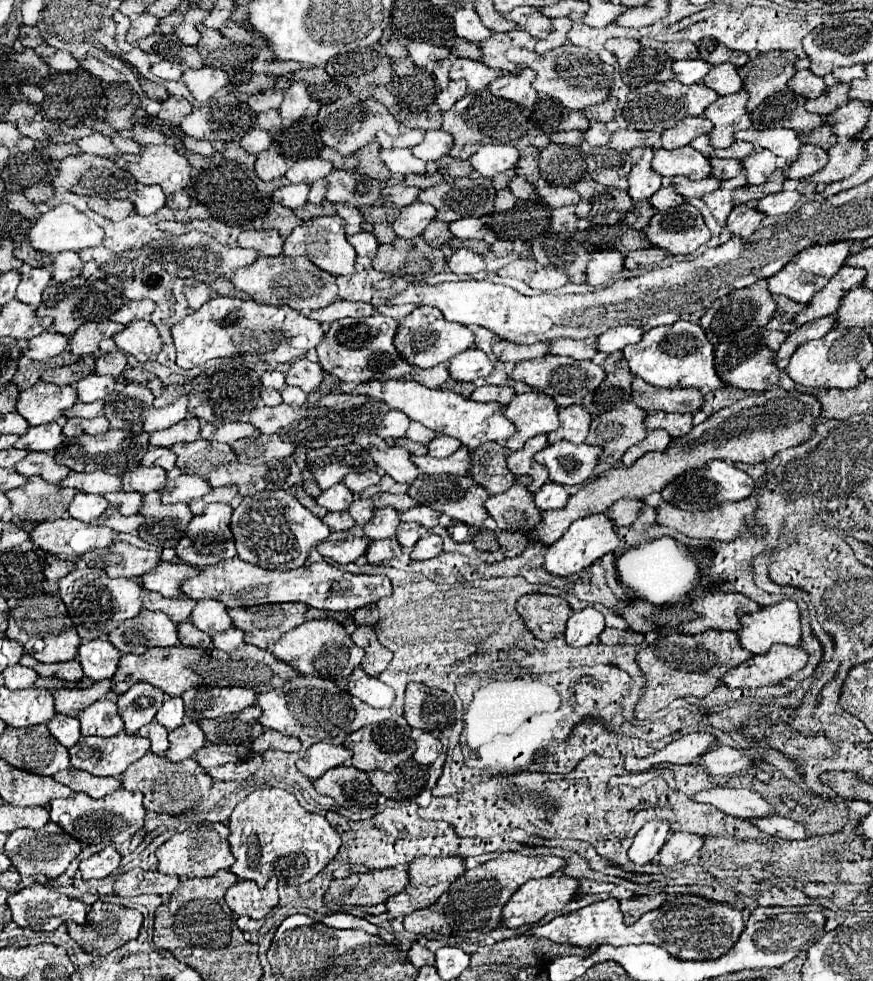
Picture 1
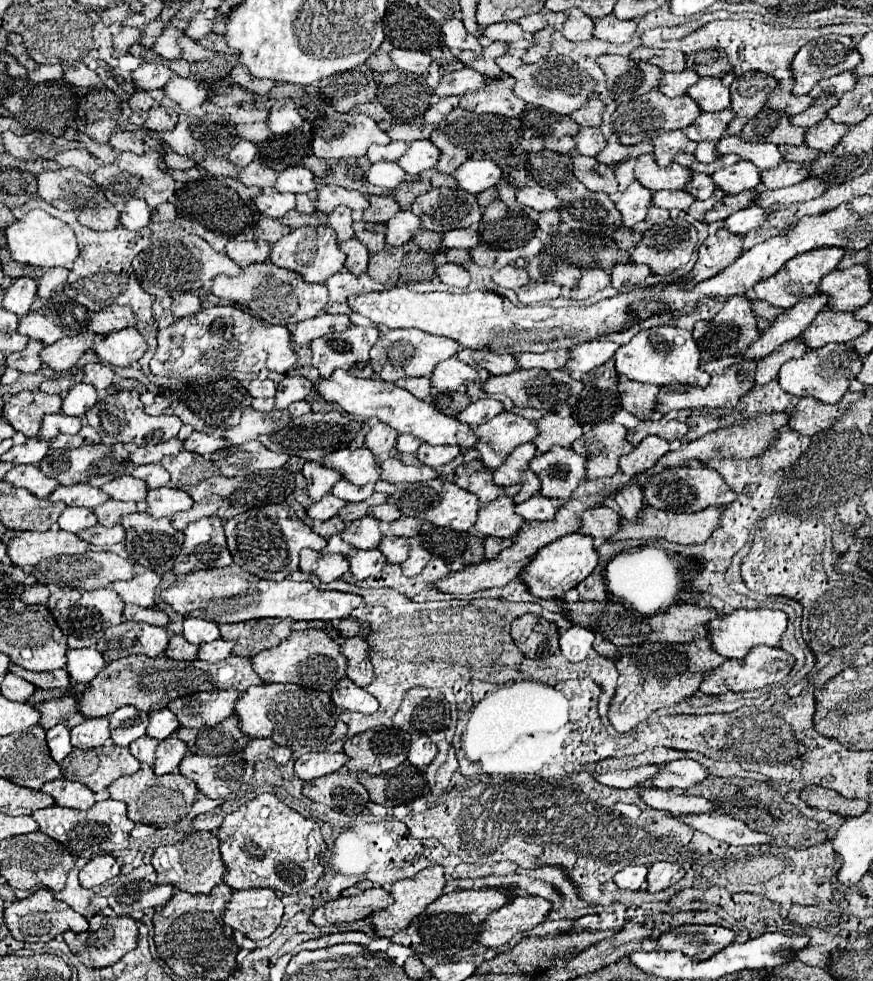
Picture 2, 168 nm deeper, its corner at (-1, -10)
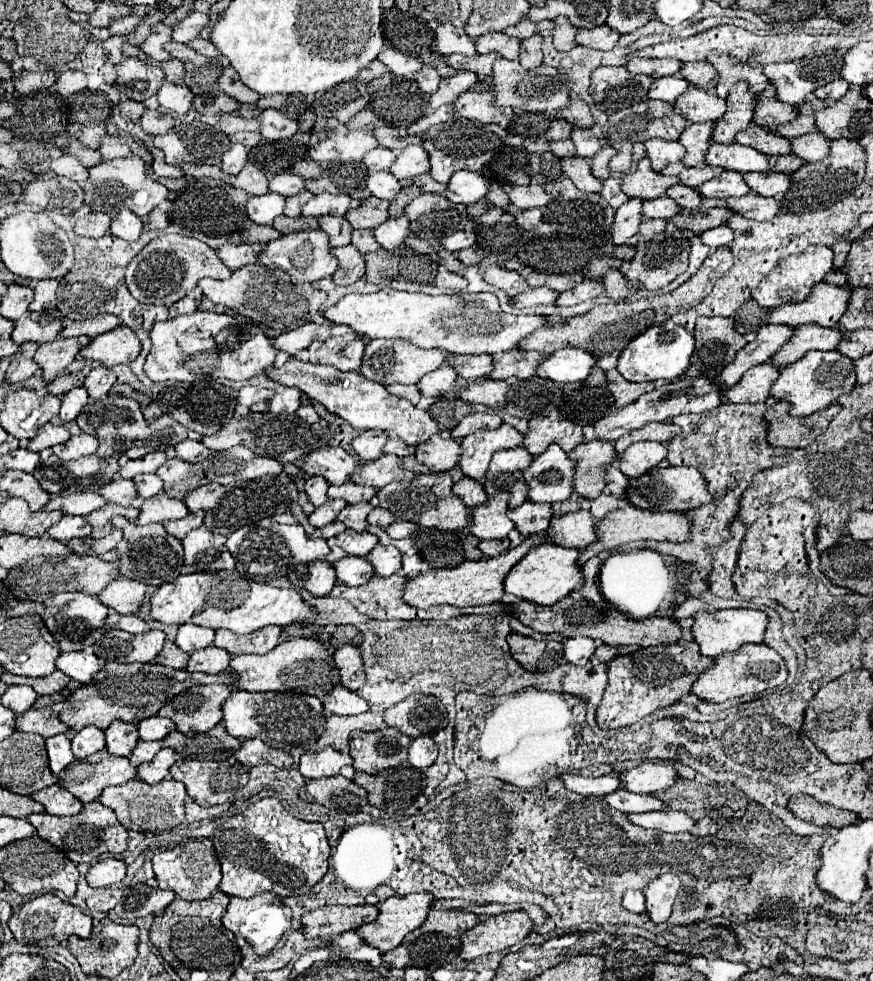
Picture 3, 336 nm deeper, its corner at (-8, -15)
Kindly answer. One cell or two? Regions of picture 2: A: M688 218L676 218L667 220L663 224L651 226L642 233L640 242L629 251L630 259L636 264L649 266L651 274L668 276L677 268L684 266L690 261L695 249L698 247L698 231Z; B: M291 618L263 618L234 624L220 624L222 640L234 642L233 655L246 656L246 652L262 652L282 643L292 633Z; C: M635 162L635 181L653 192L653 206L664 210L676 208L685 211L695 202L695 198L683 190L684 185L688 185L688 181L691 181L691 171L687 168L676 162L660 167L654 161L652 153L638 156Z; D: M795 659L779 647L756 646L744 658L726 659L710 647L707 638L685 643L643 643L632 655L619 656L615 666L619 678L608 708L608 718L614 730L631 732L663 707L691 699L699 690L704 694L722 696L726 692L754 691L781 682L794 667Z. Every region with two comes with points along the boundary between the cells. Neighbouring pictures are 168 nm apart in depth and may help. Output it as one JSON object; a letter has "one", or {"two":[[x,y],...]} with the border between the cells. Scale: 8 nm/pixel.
{"A":"one","B":"one","C":{"two":[[682,189],[659,189],[653,192]]},"D":{"two":[[727,659],[714,668],[699,683],[699,689]]}}

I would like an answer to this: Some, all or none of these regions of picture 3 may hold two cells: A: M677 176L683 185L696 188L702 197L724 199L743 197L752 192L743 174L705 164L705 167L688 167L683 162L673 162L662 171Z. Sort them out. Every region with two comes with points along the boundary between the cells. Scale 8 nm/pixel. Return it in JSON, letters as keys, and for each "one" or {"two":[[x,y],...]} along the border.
{"A":{"two":[[726,170],[701,183],[696,188]]}}

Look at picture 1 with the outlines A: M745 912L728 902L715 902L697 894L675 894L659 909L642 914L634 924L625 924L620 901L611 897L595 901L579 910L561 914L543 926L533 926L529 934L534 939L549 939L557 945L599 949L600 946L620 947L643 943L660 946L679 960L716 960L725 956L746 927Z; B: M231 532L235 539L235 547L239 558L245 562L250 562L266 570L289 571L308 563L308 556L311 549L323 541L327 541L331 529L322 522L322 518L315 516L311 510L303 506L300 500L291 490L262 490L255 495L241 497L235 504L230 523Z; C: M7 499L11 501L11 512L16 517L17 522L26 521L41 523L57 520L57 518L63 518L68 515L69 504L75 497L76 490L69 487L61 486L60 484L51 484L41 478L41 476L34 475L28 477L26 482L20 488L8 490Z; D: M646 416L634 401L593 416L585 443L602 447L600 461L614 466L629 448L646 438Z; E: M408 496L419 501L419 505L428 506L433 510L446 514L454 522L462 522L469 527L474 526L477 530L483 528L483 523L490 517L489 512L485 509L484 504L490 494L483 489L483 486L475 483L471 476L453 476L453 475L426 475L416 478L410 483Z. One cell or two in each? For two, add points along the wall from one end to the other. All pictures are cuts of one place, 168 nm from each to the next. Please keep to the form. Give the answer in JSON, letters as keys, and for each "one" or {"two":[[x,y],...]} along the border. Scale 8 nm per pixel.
{"A":"one","B":"one","C":"one","D":"one","E":"one"}

